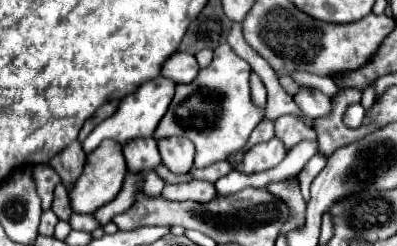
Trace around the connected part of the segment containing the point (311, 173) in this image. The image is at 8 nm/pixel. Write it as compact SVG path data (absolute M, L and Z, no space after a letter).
M316 153L304 166L301 172L298 174L300 181L300 189L305 203L310 200L310 185L313 179L319 174L319 172L325 167L327 158L319 153Z

